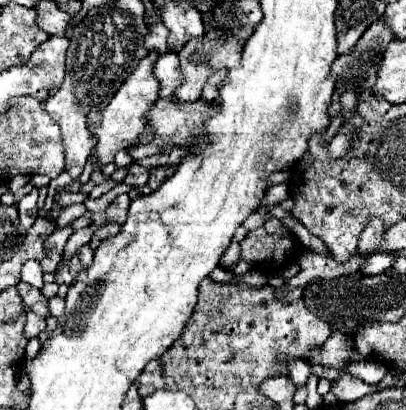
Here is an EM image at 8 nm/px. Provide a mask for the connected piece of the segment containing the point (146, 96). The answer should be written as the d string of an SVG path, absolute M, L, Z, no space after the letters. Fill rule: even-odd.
M150 52L144 60L140 60L138 68L124 80L124 84L120 86L120 90L114 94L114 98L110 100L110 104L100 112L100 122L98 124L88 124L88 130L92 132L96 146L94 146L94 154L96 154L96 162L100 166L106 166L114 160L114 154L118 150L124 150L140 140L148 140L152 136L144 114L154 106L154 102L158 100L158 80L152 74L152 66L156 62L158 54Z

